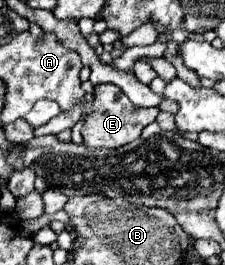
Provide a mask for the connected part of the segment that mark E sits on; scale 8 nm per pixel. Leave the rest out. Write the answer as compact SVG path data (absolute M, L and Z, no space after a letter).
M101 84L95 88L93 112L85 118L83 124L83 144L87 148L119 148L141 136L141 130L151 124L159 114L159 108L139 108L129 102L121 88L113 84Z

